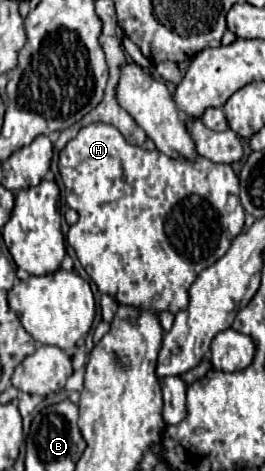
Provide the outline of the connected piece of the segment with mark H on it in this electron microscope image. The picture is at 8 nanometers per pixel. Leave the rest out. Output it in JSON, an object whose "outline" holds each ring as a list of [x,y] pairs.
{"outline":[[[90,124],[66,144],[60,152],[58,166],[66,188],[66,204],[80,216],[78,222],[70,226],[68,244],[74,248],[82,268],[98,290],[116,298],[118,304],[154,312],[182,312],[190,302],[190,286],[196,276],[220,260],[244,228],[238,178],[228,164],[214,164],[206,158],[180,162],[158,150],[148,152],[128,144],[114,126]]]}

